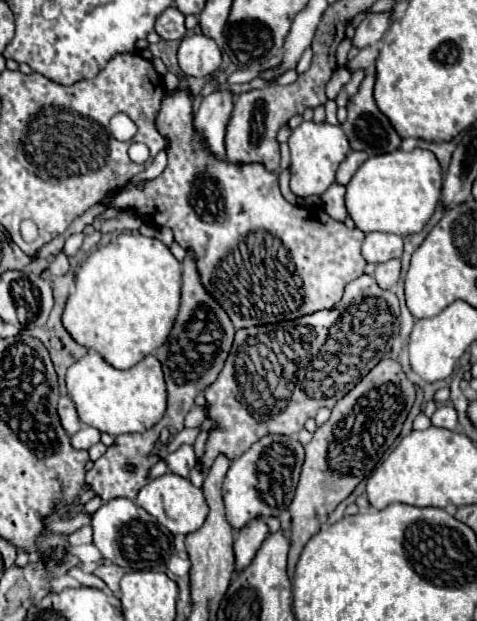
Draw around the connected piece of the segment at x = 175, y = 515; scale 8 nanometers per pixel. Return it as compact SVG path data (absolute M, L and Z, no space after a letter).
M163 474L155 480L149 480L141 492L135 498L135 504L141 506L143 510L147 510L149 514L153 514L171 534L191 534L195 530L201 528L201 524L207 518L207 504L205 504L205 496L199 488L195 488L187 478L181 478L177 474Z

